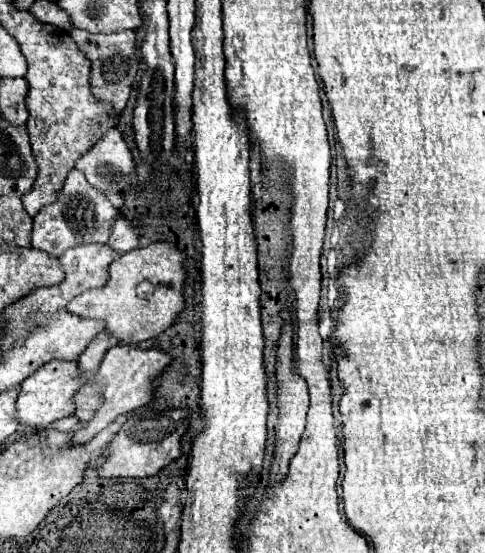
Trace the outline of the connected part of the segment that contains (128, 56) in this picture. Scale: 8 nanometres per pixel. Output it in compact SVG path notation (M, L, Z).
M72 28L68 32L76 46L86 54L86 58L92 62L90 66L90 92L94 98L112 104L112 110L120 114L128 102L128 96L132 92L132 84L138 72L140 64L140 52L136 56L136 36L130 30L116 32L116 34L92 34L80 28Z

